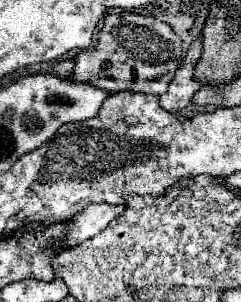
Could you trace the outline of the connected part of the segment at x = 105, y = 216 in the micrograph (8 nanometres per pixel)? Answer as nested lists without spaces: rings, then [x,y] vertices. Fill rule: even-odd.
[[[110,203],[88,205],[84,211],[76,213],[70,219],[68,233],[66,233],[68,235],[66,245],[74,247],[74,245],[82,243],[84,239],[98,235],[102,229],[108,227],[108,223],[112,219],[116,219],[118,215],[122,215],[122,209],[124,209],[124,205],[110,205]]]

